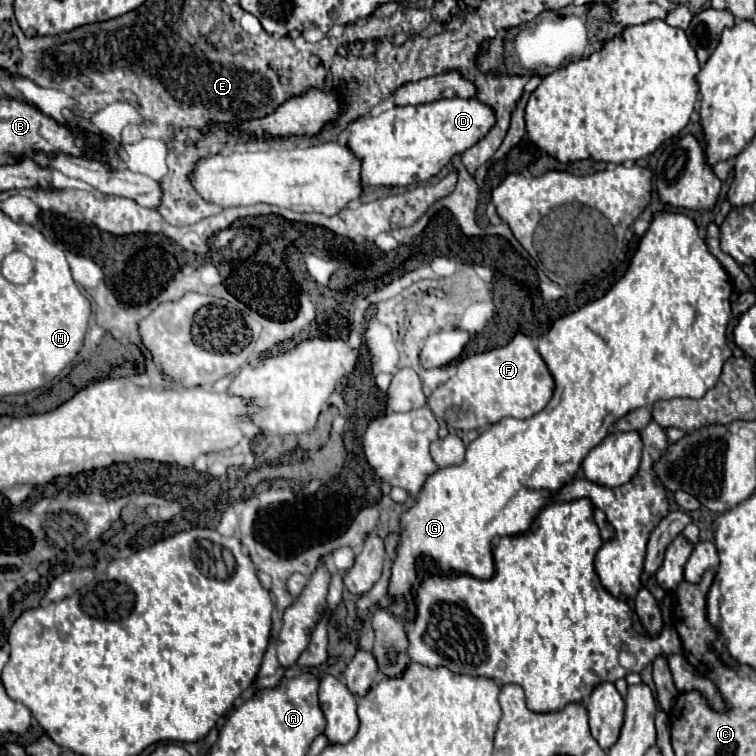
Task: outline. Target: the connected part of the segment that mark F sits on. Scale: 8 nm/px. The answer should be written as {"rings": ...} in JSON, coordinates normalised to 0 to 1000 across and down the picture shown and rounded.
{"rings":[[[684,442],[673,455],[636,468],[618,471],[604,484],[604,495],[589,508],[578,511],[567,524],[565,537],[594,566],[628,569],[655,561],[663,553],[700,553],[718,542],[734,516],[731,497],[710,466],[705,450]]]}

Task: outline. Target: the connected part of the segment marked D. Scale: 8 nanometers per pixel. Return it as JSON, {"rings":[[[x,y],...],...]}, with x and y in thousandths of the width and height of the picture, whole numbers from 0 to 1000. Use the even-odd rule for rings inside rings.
{"rings":[[[583,130],[581,135],[554,138],[554,140],[522,140],[517,146],[504,148],[501,153],[472,156],[462,164],[462,180],[456,193],[467,201],[467,206],[478,214],[478,243],[480,246],[541,246],[549,241],[565,241],[575,233],[599,206],[610,204],[615,196],[623,196],[649,167],[655,164],[655,153],[647,140],[639,140],[628,130]]]}

